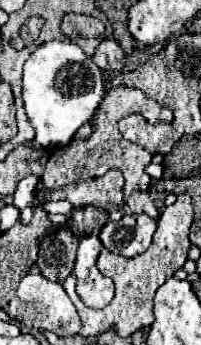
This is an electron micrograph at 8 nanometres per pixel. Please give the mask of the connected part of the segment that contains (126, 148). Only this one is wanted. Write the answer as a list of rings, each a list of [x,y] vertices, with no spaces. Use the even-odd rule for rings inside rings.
[[[111,89],[109,95],[103,99],[99,113],[95,117],[93,135],[87,141],[71,141],[69,145],[55,149],[47,161],[45,173],[43,173],[43,189],[45,191],[55,191],[55,189],[63,189],[65,185],[73,185],[79,181],[87,181],[91,177],[101,177],[105,175],[109,169],[119,169],[125,177],[125,197],[129,201],[129,205],[133,205],[133,213],[147,213],[149,217],[157,219],[157,207],[149,197],[149,187],[151,187],[151,177],[145,175],[145,167],[151,163],[153,155],[149,151],[145,151],[143,147],[125,141],[119,135],[117,123],[131,115],[131,113],[141,113],[147,121],[151,123],[159,123],[159,121],[171,121],[171,111],[163,109],[157,101],[151,101],[143,91],[139,89]]]

